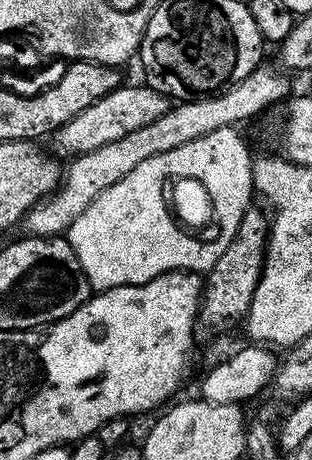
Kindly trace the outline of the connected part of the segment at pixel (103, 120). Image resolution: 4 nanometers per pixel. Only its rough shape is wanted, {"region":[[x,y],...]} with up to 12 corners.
{"region":[[120,85],[54,133],[71,156],[161,118],[170,97]]}

